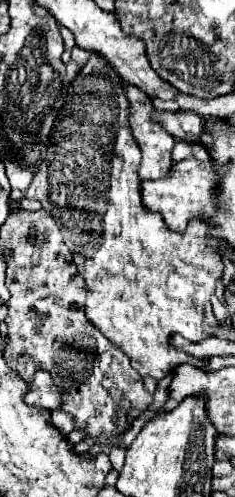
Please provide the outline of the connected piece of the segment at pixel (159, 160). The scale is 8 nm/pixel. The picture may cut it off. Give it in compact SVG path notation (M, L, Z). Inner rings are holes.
M128 86L126 96L130 100L130 126L132 134L142 150L142 164L140 164L140 176L142 180L160 180L168 176L168 170L172 170L172 148L176 140L172 134L164 130L164 126L158 126L158 122L152 122L152 98L140 90L138 86Z

